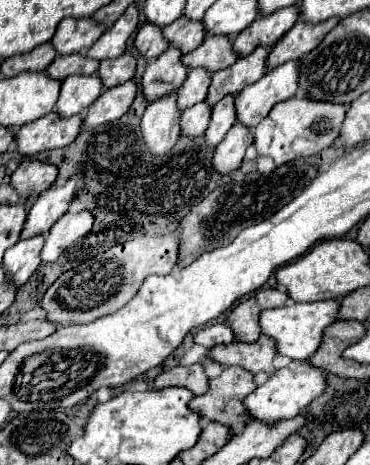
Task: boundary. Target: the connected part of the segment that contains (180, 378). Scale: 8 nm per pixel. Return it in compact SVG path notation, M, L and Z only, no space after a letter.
M193 364L193 366L175 366L163 374L159 374L153 384L151 390L161 390L161 388L169 388L169 386L181 386L191 390L195 396L207 392L209 388L209 380L203 374L203 366L201 364Z

